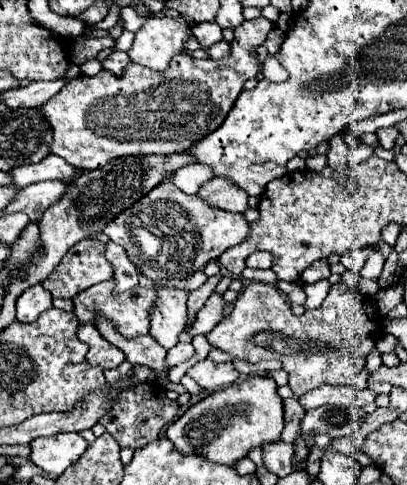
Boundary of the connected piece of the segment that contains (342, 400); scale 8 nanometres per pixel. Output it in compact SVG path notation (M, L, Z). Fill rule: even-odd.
M323 385L299 397L305 409L315 409L321 405L335 407L365 407L375 403L375 393L371 389L357 389L351 385Z

